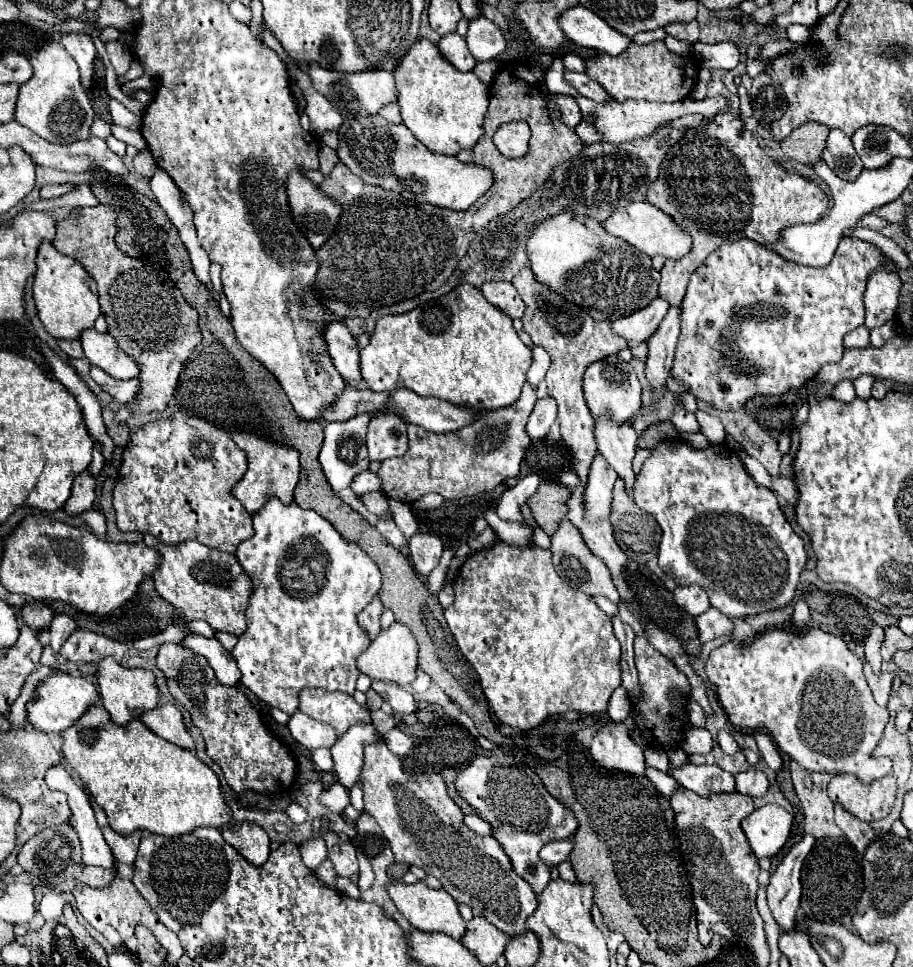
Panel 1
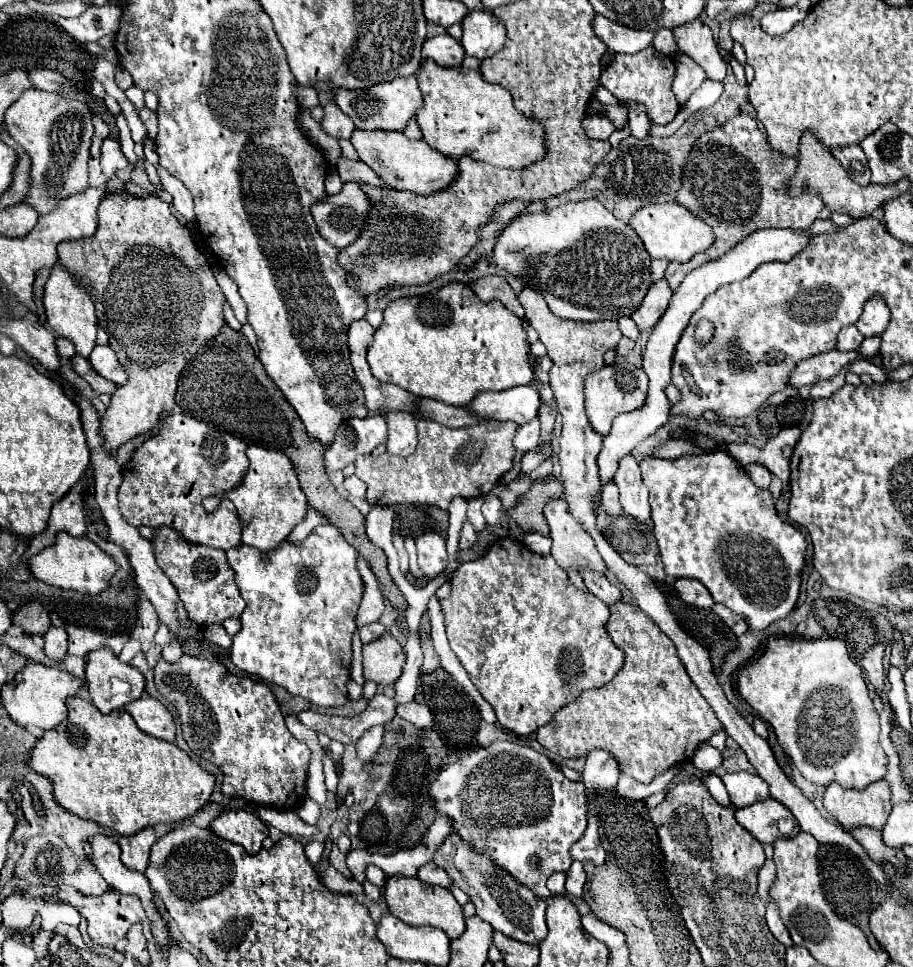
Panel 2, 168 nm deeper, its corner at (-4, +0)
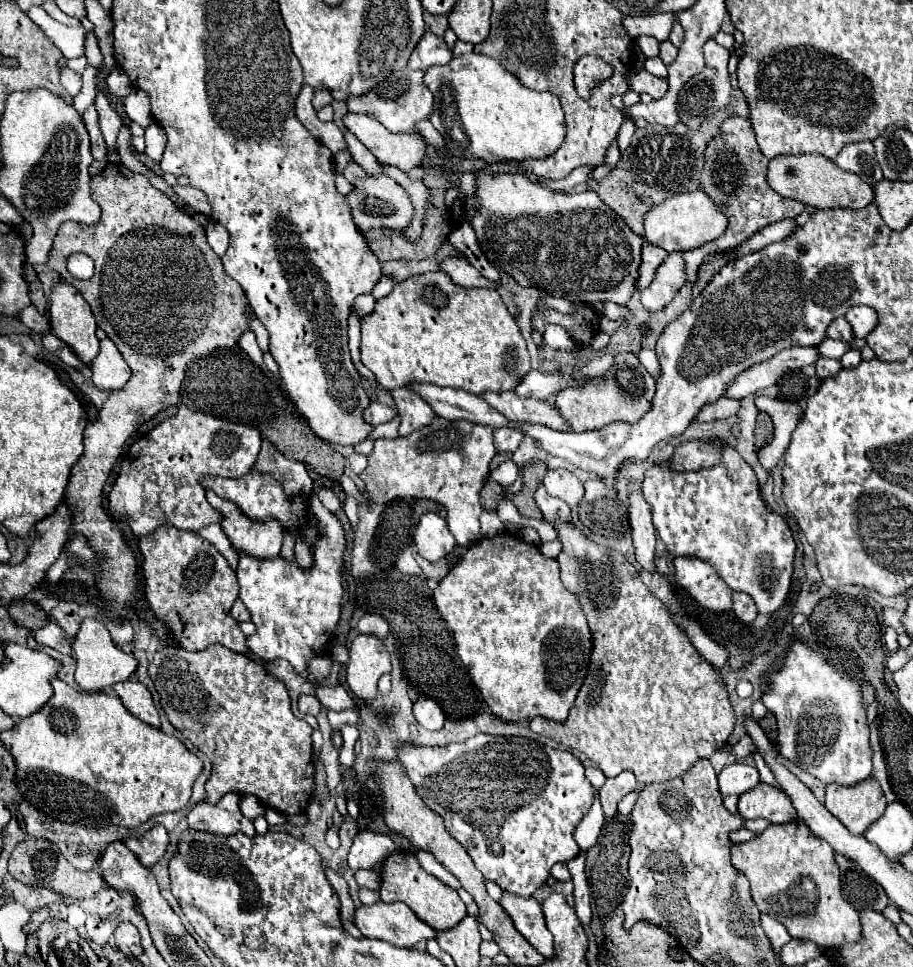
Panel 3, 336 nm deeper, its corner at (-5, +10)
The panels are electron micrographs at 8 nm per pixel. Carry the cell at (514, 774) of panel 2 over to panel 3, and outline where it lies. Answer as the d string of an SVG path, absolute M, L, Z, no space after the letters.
M477 734L465 742L447 746L397 742L397 758L421 800L443 818L447 832L467 850L477 870L503 890L529 898L547 882L553 864L569 862L581 852L573 830L589 812L597 790L585 778L585 766L573 752L555 750L527 738Z

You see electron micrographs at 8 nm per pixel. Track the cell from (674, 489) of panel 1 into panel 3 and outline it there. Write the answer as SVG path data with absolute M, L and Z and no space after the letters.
M727 446L723 450L723 460L717 466L697 472L671 472L667 462L655 464L645 472L643 494L651 506L653 526L671 556L691 554L709 562L731 590L745 592L755 600L759 614L771 614L783 606L793 574L795 538L785 520L765 508L755 472L735 448Z

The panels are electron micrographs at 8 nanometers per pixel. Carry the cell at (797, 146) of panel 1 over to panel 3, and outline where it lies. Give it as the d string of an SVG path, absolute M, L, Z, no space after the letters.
M821 154L777 156L769 162L767 184L783 198L799 200L813 208L865 208L873 202L873 190L857 174L843 172L837 164Z

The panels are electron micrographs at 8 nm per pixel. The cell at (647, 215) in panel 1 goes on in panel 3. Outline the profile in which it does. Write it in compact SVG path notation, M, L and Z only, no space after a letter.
M695 190L687 194L677 194L667 202L651 208L645 214L645 238L649 244L661 246L667 252L685 252L699 248L707 242L723 236L727 228L727 218L723 210L715 204L713 198L705 194L705 190Z

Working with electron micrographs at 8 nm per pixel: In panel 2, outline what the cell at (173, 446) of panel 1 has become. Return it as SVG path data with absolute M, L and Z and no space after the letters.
M170 414L162 420L158 434L140 444L122 468L118 508L132 526L170 526L190 542L220 550L240 546L240 516L230 502L222 502L214 512L206 512L202 500L210 494L228 492L240 484L248 468L244 440L214 430L206 422L186 414Z

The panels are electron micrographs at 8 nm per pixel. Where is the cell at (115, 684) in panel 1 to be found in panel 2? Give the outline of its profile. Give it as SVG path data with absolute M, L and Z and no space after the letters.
M98 648L88 654L86 686L88 686L94 706L104 714L114 712L114 710L122 710L132 700L138 700L140 696L144 696L144 690L146 690L144 676L134 666L120 662L110 648Z

